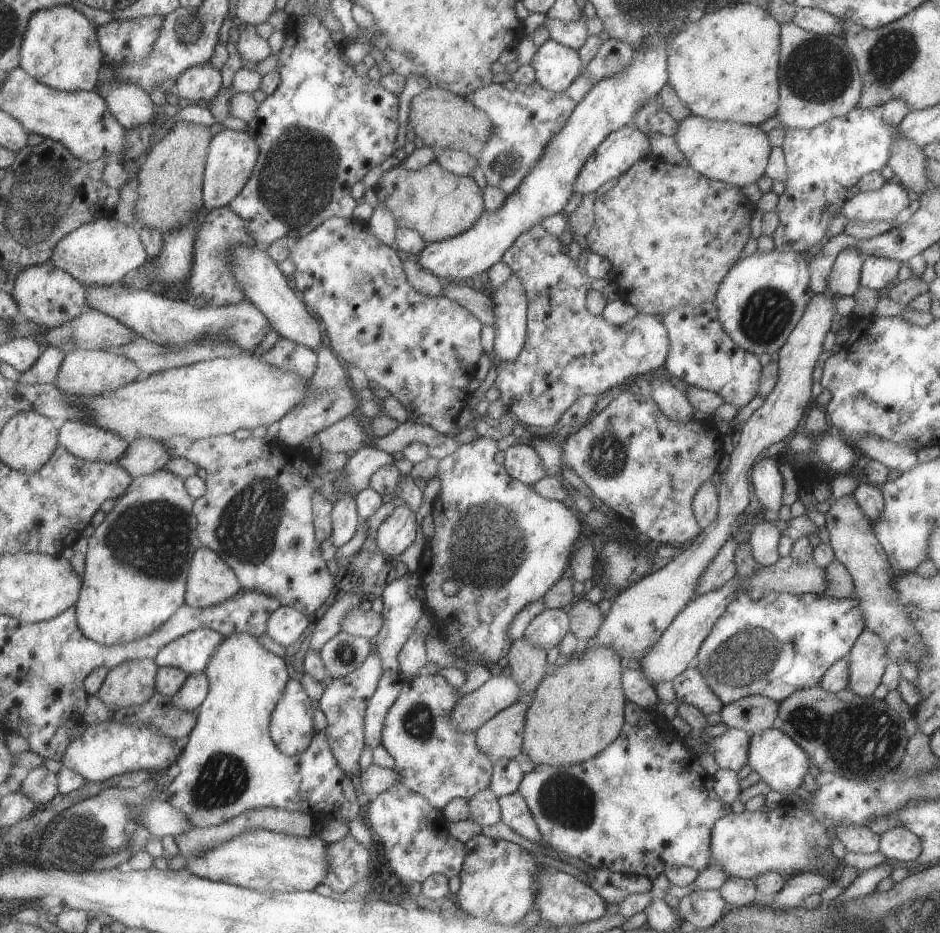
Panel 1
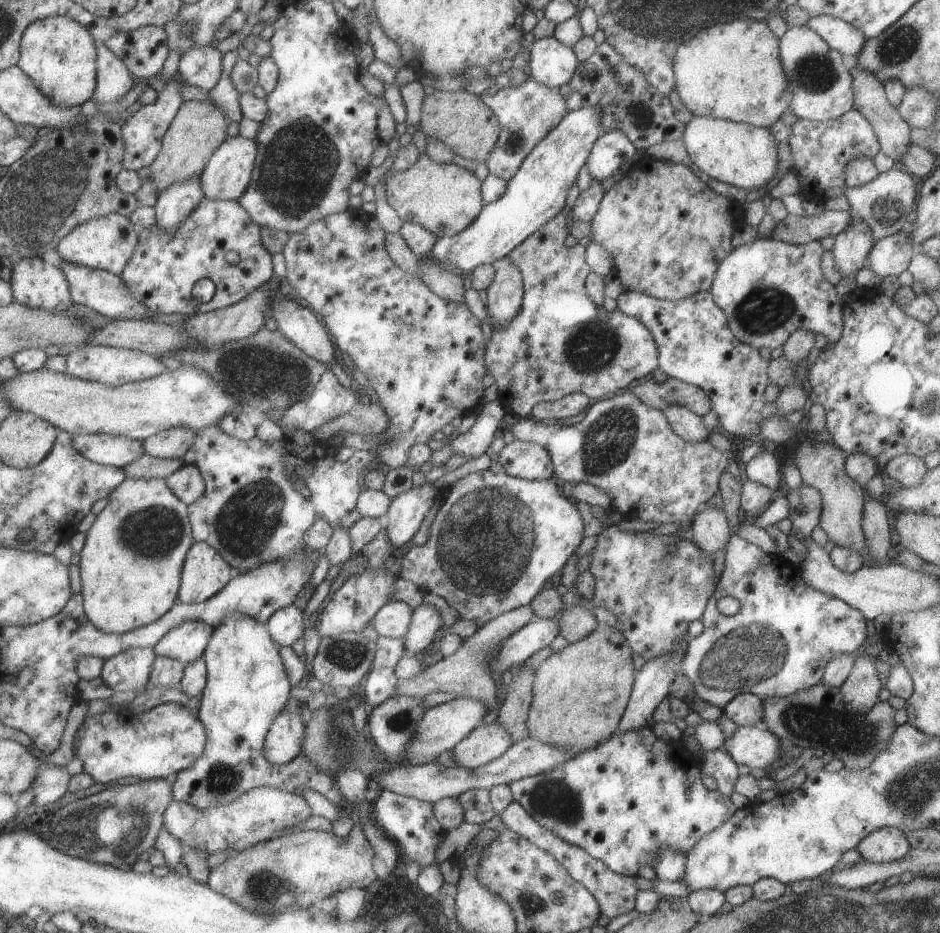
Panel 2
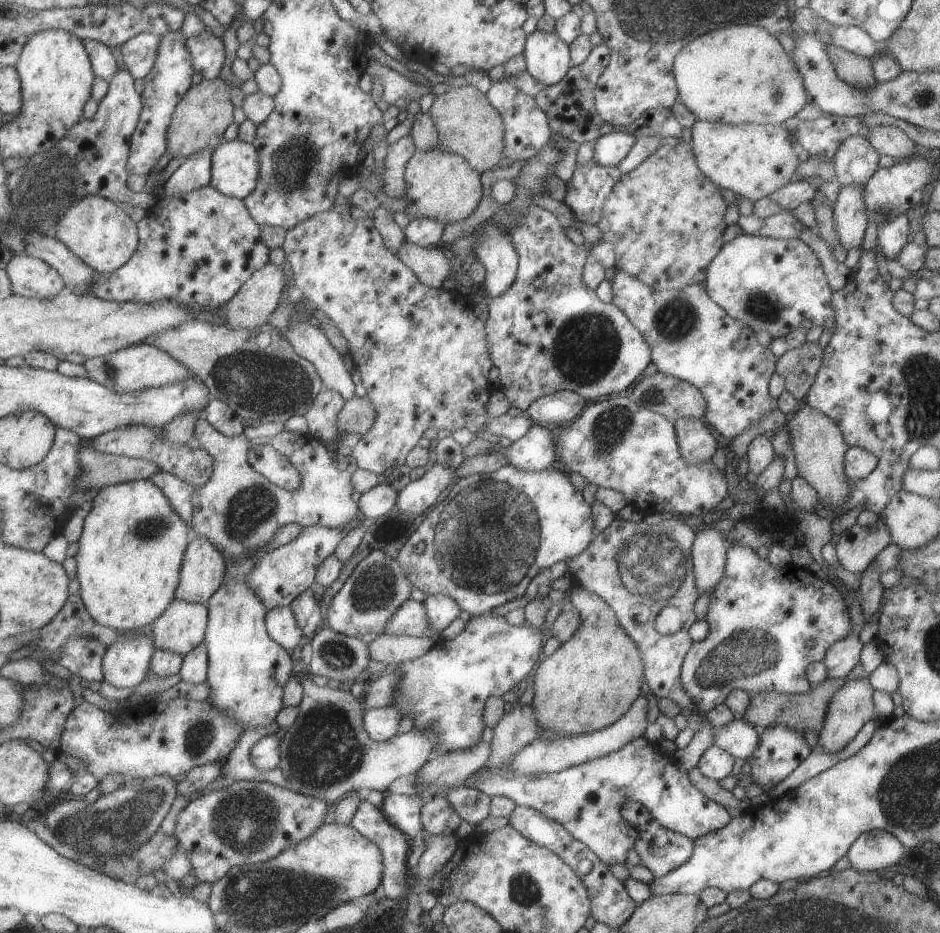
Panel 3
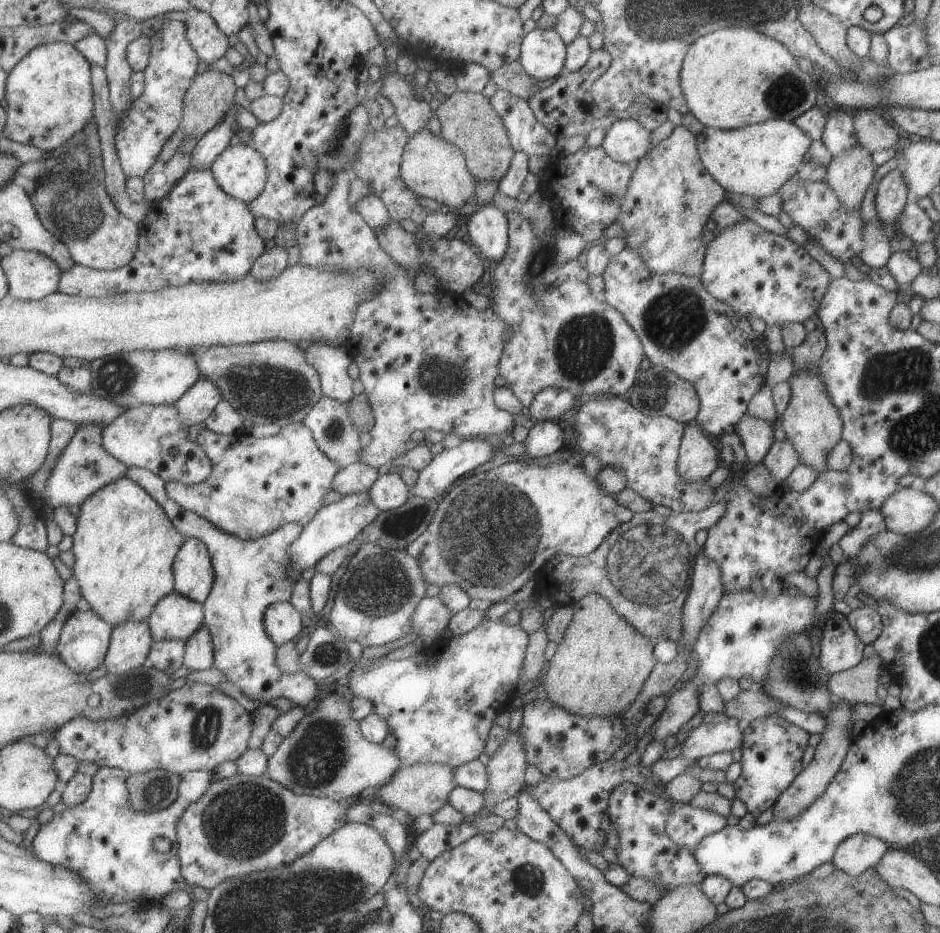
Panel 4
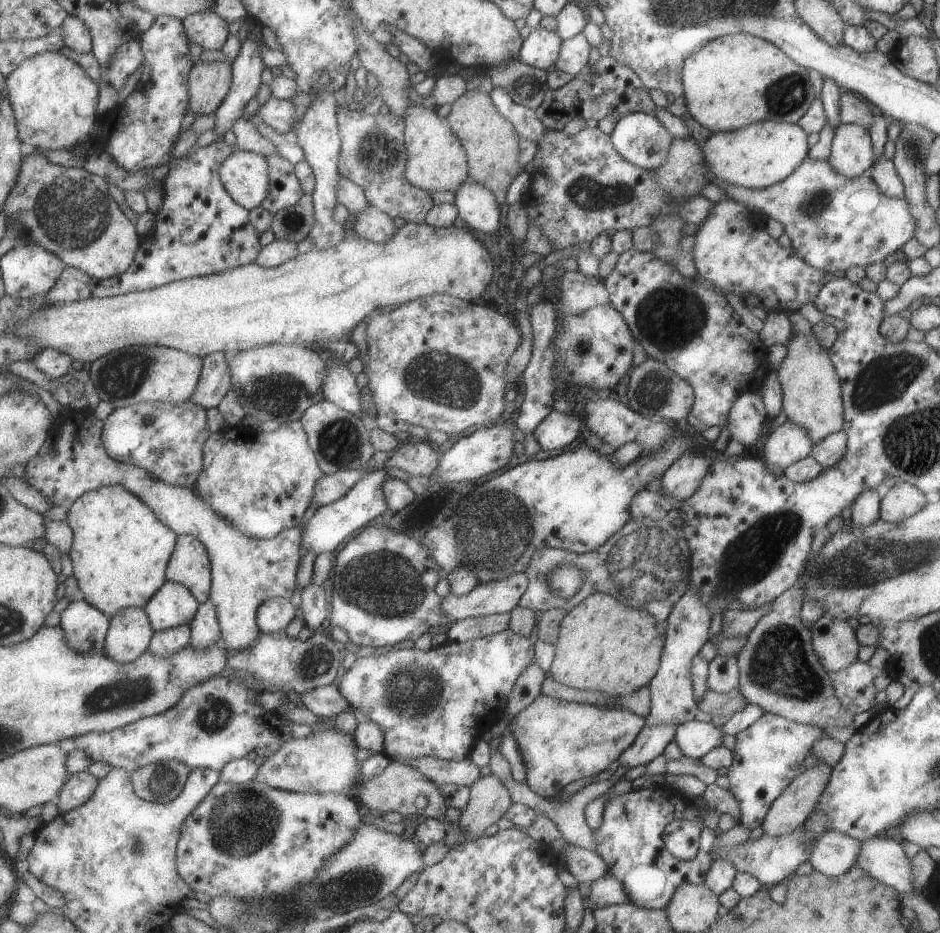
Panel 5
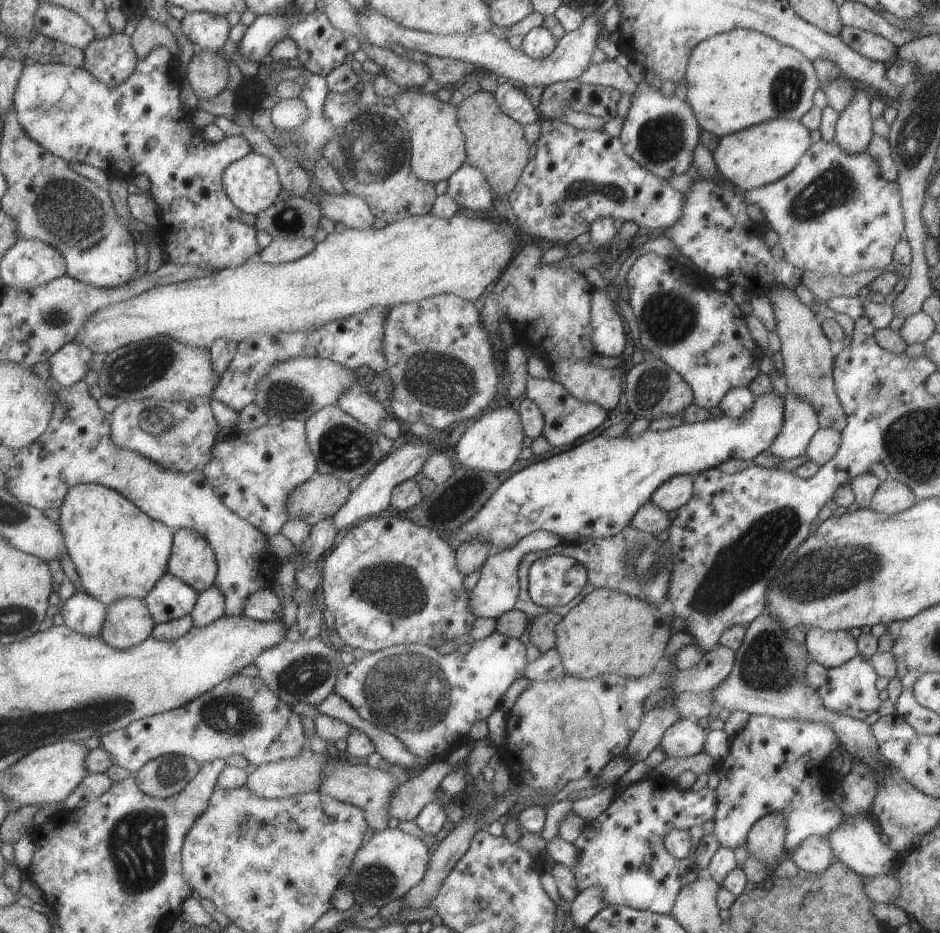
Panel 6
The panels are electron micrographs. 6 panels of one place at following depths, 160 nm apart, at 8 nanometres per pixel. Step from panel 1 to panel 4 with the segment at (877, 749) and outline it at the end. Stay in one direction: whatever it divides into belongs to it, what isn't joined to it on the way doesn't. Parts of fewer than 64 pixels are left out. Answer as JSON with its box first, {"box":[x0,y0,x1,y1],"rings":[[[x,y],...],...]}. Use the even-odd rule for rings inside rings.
{"box":[723,654,883,730],"rings":[[[873,654],[871,658],[863,659],[852,668],[830,675],[827,680],[827,690],[833,696],[837,696],[839,699],[846,699],[851,704],[881,705],[879,698],[877,698],[876,689],[877,676],[883,672],[882,665],[883,662],[881,662],[879,656]],[[752,687],[743,690],[735,696],[735,700],[729,700],[723,704],[723,713],[731,719],[740,722],[741,729],[745,730],[753,720],[765,718],[765,716],[777,715],[778,710],[785,704],[779,700],[769,698],[763,690]]]}

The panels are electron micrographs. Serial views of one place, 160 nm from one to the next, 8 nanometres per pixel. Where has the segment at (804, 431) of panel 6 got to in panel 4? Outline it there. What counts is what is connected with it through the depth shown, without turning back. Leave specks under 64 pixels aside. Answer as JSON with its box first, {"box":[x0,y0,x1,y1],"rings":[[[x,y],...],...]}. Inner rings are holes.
{"box":[762,439,798,485],"rings":[[[787,439],[783,442],[774,441],[763,456],[762,464],[779,485],[789,476],[789,472],[798,466],[797,452],[793,450],[791,442]]]}

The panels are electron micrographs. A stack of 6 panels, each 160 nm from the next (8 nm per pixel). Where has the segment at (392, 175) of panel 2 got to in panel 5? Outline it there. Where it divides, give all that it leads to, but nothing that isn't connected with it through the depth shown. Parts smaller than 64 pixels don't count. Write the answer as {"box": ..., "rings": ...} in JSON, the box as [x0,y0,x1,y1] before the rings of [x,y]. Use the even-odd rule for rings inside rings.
{"box":[404,103,470,194],"rings":[[[411,103],[404,114],[406,122],[406,145],[409,158],[406,168],[408,179],[416,186],[431,193],[449,190],[456,194],[458,188],[470,176],[467,149],[455,134],[445,117],[439,116],[433,107]]]}

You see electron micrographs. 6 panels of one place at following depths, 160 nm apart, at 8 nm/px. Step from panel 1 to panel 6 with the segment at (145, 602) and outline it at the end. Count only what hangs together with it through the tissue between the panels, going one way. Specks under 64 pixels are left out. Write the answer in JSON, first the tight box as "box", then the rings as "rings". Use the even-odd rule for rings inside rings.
{"box":[60,483,174,606],"rings":[[[95,483],[75,485],[64,500],[60,527],[85,591],[109,606],[117,599],[144,599],[168,573],[174,533],[118,490]]]}

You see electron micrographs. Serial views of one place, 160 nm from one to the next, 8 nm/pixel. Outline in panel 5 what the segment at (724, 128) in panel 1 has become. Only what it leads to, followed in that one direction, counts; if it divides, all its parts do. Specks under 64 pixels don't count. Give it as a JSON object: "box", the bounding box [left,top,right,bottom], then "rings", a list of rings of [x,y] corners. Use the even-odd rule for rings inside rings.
{"box":[699,121,808,189],"rings":[[[755,121],[745,128],[711,133],[699,147],[716,179],[748,189],[760,189],[782,181],[808,156],[806,136],[797,123]]]}

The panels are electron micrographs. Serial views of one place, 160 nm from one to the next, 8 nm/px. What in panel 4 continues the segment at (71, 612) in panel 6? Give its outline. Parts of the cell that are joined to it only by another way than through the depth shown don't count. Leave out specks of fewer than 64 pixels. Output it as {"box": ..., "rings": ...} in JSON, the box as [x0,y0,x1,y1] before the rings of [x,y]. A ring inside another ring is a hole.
{"box":[58,607,114,675],"rings":[[[90,607],[76,610],[68,619],[59,642],[58,652],[61,660],[77,674],[87,675],[106,663],[113,630],[114,627]]]}

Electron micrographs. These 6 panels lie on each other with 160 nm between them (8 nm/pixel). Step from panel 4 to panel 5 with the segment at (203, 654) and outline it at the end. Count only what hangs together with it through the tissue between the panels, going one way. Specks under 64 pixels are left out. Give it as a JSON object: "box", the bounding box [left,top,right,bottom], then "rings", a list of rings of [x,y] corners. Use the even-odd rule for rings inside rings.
{"box":[190,599,222,650],"rings":[[[210,599],[201,605],[198,616],[193,620],[191,626],[192,636],[190,645],[195,650],[207,650],[207,648],[222,642],[219,614],[217,614],[217,608],[215,608],[215,604],[211,604]]]}

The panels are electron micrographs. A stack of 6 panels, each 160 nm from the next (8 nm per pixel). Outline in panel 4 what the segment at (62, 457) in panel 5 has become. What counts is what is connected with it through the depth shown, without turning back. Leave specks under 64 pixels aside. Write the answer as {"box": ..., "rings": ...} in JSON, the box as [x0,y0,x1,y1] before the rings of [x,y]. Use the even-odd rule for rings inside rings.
{"box":[127,467,326,709],"rings":[[[129,467],[127,477],[139,482],[165,508],[169,518],[173,520],[175,528],[179,528],[179,532],[187,538],[194,537],[198,540],[203,540],[203,543],[207,544],[207,547],[210,549],[211,557],[215,564],[217,580],[213,592],[211,592],[204,606],[205,623],[207,628],[211,630],[215,648],[214,667],[217,670],[221,670],[221,672],[225,672],[227,680],[237,684],[251,700],[261,700],[263,704],[270,703],[275,698],[289,698],[293,703],[301,704],[301,706],[310,709],[317,700],[320,700],[319,698],[326,698],[323,690],[319,688],[319,684],[306,673],[300,671],[295,674],[286,674],[279,670],[279,666],[277,666],[277,647],[279,646],[271,639],[266,628],[267,610],[277,602],[291,601],[294,585],[298,583],[299,576],[301,576],[301,574],[289,570],[289,564],[291,564],[289,562],[289,548],[303,534],[304,527],[297,523],[285,524],[276,532],[258,540],[243,540],[239,536],[223,532],[215,524],[211,524],[207,518],[203,518],[203,516],[199,516],[199,514],[195,514],[191,510],[186,510],[181,504],[172,500],[166,488],[168,484],[165,483],[165,480],[159,474],[145,468]]]}

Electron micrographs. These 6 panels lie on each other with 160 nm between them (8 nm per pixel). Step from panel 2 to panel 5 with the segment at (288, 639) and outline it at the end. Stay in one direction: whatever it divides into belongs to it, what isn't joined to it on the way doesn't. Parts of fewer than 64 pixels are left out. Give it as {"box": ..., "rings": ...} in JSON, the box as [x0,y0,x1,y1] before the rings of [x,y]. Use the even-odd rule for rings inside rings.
{"box":[259,598,299,634],"rings":[[[271,598],[259,608],[259,628],[267,634],[285,632],[285,628],[293,622],[293,618],[299,614],[299,610],[297,599]]]}

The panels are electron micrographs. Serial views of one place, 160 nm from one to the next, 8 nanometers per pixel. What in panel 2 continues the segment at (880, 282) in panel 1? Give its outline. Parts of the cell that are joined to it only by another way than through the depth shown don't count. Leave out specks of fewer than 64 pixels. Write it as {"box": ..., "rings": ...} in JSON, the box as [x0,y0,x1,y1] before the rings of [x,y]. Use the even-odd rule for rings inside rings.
{"box":[866,231,913,278],"rings":[[[903,231],[877,239],[868,253],[866,265],[883,278],[890,274],[901,274],[913,254],[912,246],[910,238]]]}

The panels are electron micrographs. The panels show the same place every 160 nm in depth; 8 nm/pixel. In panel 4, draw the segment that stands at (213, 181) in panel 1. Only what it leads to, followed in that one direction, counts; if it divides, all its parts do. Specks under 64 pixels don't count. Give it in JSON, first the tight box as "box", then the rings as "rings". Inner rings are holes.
{"box":[211,135,269,204],"rings":[[[238,135],[231,138],[229,148],[211,170],[227,194],[249,204],[263,194],[269,177],[265,156],[253,146],[242,144]]]}

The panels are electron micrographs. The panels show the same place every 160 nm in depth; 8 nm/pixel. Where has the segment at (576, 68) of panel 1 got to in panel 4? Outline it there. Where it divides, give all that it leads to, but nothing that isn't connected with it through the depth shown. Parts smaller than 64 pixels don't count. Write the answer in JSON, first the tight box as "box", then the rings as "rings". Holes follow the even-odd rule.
{"box":[519,28,566,81],"rings":[[[536,28],[525,36],[519,60],[529,76],[544,81],[564,72],[566,52],[566,45],[554,29]]]}

